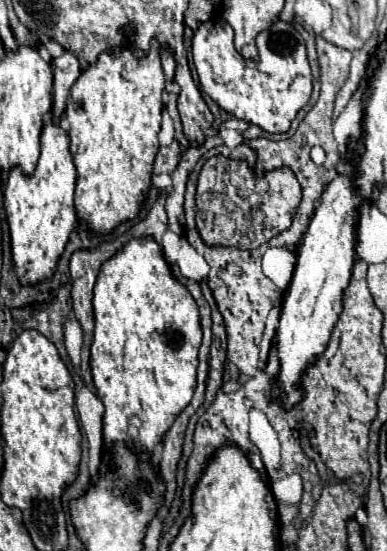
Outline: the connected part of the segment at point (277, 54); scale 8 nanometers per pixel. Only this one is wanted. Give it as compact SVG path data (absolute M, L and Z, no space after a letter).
M215 16L199 26L193 38L193 62L205 94L209 94L227 114L261 126L265 132L283 134L291 120L309 102L311 68L301 34L285 22L273 24L257 36L259 62L243 60L233 46L231 26Z

